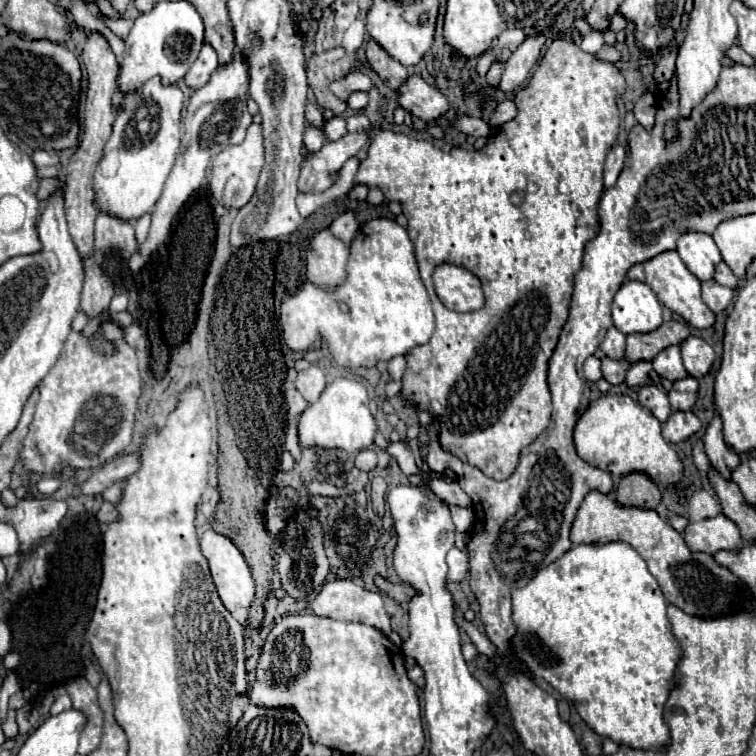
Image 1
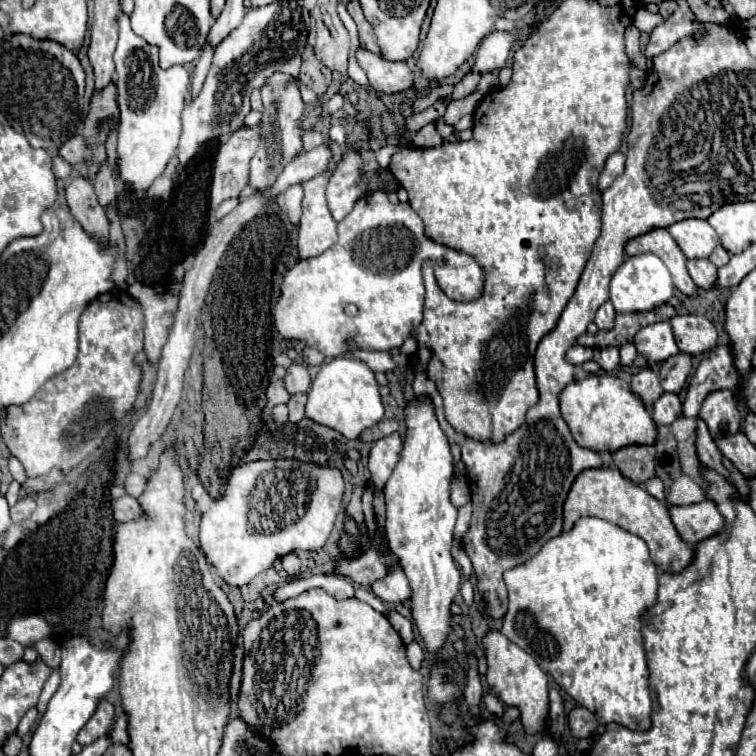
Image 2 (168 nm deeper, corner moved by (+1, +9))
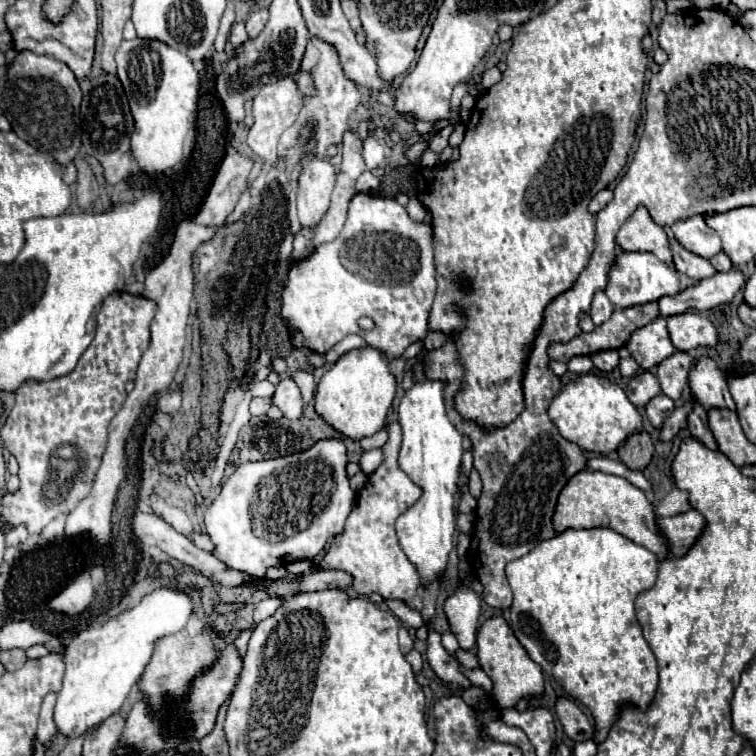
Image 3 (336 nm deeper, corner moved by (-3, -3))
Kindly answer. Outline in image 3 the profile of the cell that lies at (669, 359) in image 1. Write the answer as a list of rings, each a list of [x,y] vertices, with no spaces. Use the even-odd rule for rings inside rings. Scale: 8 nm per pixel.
[[[657,316],[649,324],[637,328],[625,342],[625,348],[643,370],[657,366],[659,360],[665,360],[675,352],[675,346],[669,340],[663,316]]]

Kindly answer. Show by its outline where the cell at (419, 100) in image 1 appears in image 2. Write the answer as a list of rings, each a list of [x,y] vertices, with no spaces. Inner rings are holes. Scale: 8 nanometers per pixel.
[[[363,48],[357,50],[357,62],[367,72],[369,84],[383,94],[397,94],[413,86],[413,72],[407,62],[389,62]]]

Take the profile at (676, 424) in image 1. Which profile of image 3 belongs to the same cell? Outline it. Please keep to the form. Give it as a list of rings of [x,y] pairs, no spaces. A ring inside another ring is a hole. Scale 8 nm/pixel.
[[[659,394],[655,396],[653,400],[649,400],[649,404],[645,406],[645,412],[647,412],[647,418],[649,422],[659,430],[663,426],[663,420],[675,410],[675,402],[665,396],[665,394]]]

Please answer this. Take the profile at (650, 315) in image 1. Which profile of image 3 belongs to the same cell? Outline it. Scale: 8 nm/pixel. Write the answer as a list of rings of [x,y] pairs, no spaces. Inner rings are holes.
[[[621,252],[615,256],[607,272],[607,288],[605,294],[613,302],[615,308],[629,308],[631,304],[645,304],[659,300],[659,296],[675,296],[679,292],[679,272],[665,262],[661,262],[651,252]]]

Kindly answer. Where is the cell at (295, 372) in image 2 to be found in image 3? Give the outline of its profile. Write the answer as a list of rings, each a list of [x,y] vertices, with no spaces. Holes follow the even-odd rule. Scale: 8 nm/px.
[[[283,378],[279,384],[277,384],[277,390],[273,394],[273,404],[283,412],[285,418],[289,420],[297,420],[303,416],[303,398],[301,398],[301,392],[299,392],[299,386],[291,380],[291,378]]]

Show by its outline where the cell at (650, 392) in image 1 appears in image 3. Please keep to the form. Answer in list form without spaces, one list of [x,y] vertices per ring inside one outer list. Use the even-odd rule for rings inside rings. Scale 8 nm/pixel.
[[[643,370],[629,380],[625,392],[629,392],[629,400],[635,406],[645,406],[653,396],[661,394],[661,386],[659,380],[649,370]]]

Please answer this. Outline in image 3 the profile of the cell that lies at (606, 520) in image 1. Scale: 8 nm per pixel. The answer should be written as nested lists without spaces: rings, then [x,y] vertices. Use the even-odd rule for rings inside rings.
[[[581,470],[575,476],[571,476],[569,482],[559,492],[557,506],[553,512],[553,528],[557,532],[563,532],[567,528],[597,528],[597,526],[611,528],[627,536],[629,540],[655,552],[659,558],[665,558],[669,554],[667,542],[657,530],[653,506],[643,490],[635,488],[631,482],[627,482],[621,476]]]

